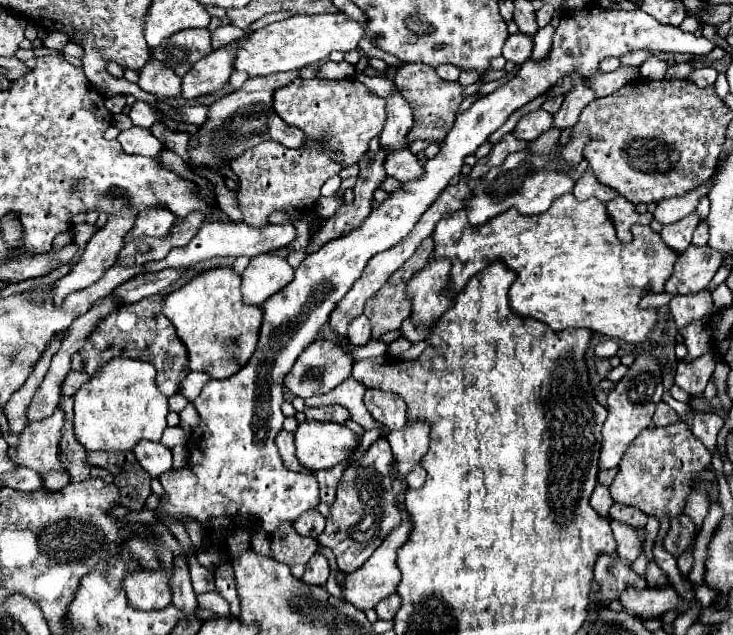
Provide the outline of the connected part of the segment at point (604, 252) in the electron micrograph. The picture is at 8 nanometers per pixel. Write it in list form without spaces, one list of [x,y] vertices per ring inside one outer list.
[[[572,193],[556,197],[552,207],[542,215],[520,215],[516,209],[508,209],[492,217],[484,225],[470,225],[466,211],[460,209],[458,213],[442,217],[434,231],[434,259],[450,259],[450,281],[448,293],[456,297],[474,273],[486,269],[494,261],[502,261],[508,269],[512,269],[518,277],[510,287],[510,309],[528,319],[542,321],[552,331],[562,331],[568,327],[590,329],[594,333],[606,337],[618,337],[630,343],[644,341],[650,329],[656,323],[656,313],[650,309],[638,309],[638,301],[654,287],[656,293],[664,291],[664,283],[670,277],[672,265],[678,259],[676,253],[670,253],[666,245],[662,245],[662,237],[654,233],[648,225],[632,225],[632,243],[622,243],[616,237],[610,217],[606,215],[606,207],[594,199],[578,201]]]

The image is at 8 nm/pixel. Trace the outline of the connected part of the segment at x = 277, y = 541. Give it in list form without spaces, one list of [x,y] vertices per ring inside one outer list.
[[[284,525],[272,537],[272,555],[280,563],[286,563],[296,579],[302,577],[308,559],[316,553],[318,541],[310,537],[300,537],[294,533],[292,525]]]

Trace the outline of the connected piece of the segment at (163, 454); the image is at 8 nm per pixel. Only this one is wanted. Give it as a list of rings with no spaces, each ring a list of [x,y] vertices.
[[[140,441],[134,447],[134,455],[138,463],[150,473],[150,477],[160,477],[162,473],[172,469],[172,453],[162,443]]]

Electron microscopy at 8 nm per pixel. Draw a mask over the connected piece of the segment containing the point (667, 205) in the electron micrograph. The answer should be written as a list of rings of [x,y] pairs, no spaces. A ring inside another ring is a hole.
[[[708,179],[706,183],[698,185],[696,189],[680,195],[680,197],[670,197],[666,201],[660,201],[654,211],[654,219],[662,225],[670,225],[670,223],[676,223],[676,221],[684,219],[686,215],[694,213],[700,199],[706,197],[706,193],[710,191],[710,185],[712,185],[712,179]]]

